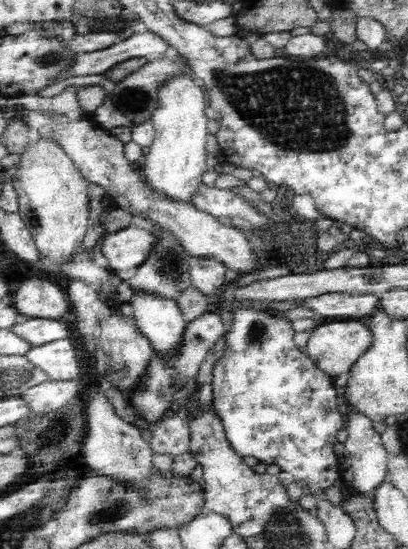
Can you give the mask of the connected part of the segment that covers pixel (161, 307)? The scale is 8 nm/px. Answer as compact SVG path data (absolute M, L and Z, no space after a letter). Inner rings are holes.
M132 288L129 307L136 327L140 330L140 334L148 340L158 359L172 361L176 355L180 354L180 349L184 344L187 321L183 318L176 299L154 294L148 290Z

